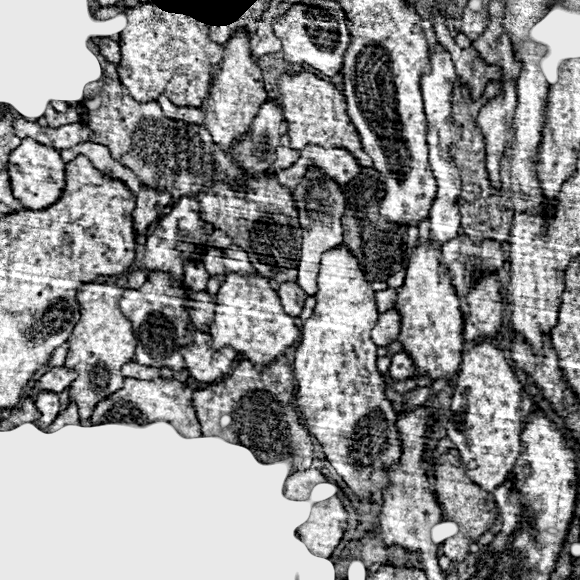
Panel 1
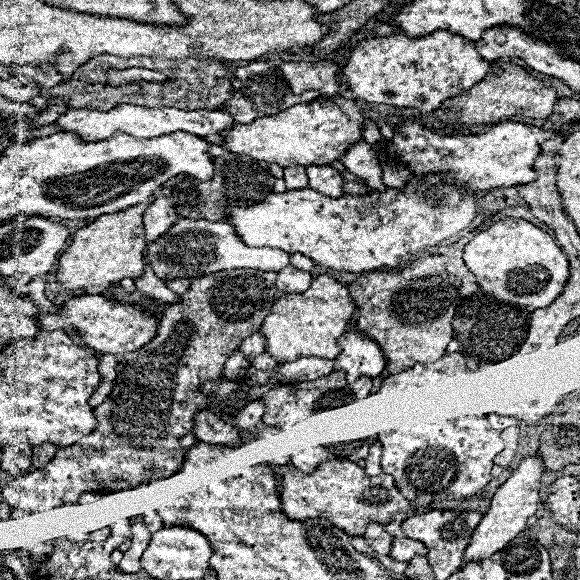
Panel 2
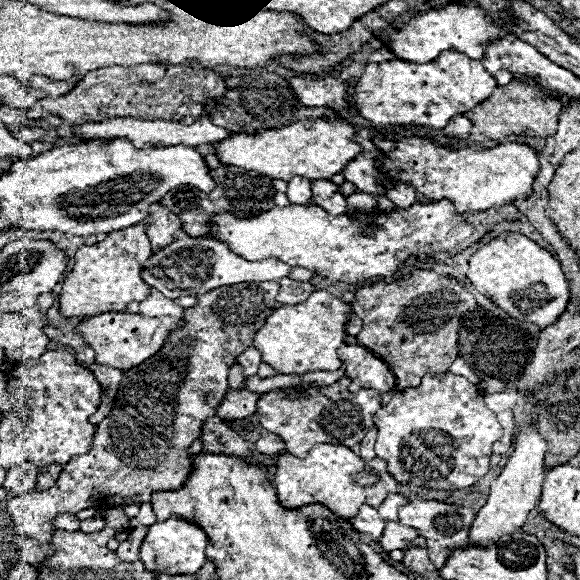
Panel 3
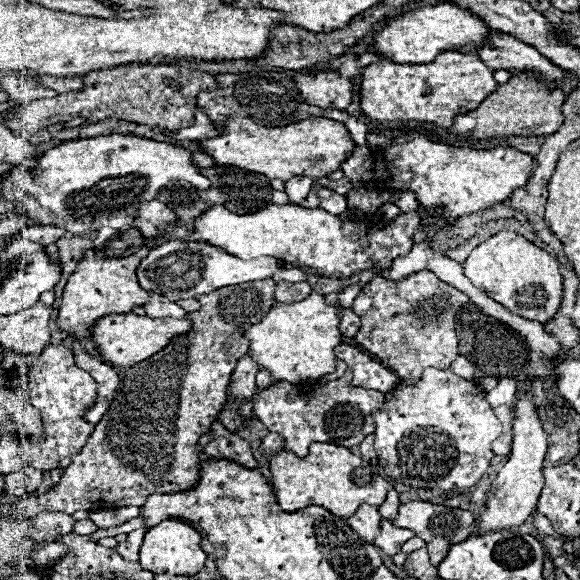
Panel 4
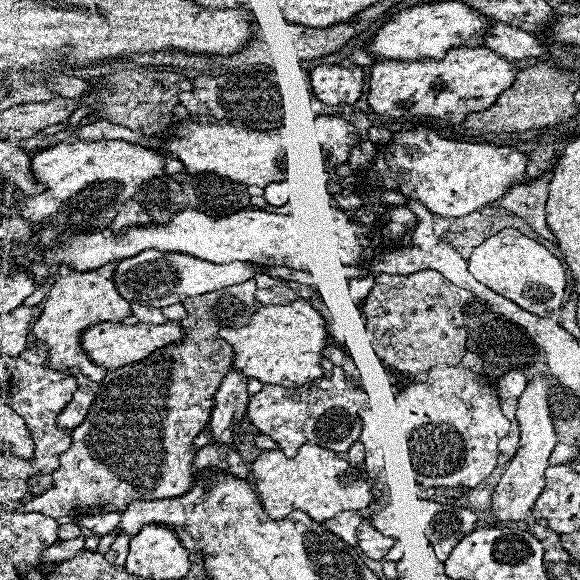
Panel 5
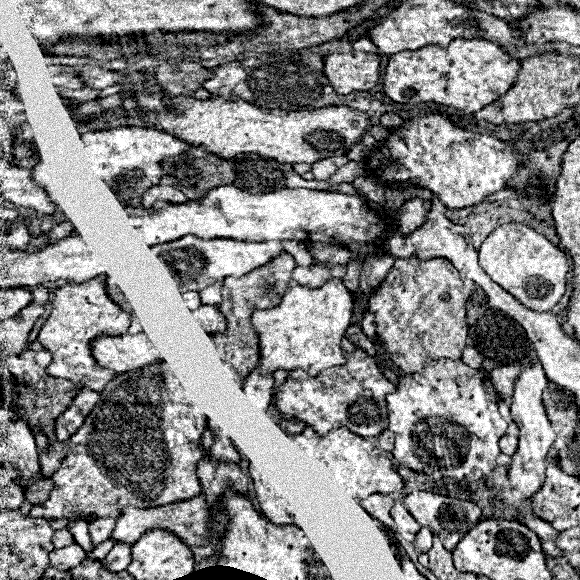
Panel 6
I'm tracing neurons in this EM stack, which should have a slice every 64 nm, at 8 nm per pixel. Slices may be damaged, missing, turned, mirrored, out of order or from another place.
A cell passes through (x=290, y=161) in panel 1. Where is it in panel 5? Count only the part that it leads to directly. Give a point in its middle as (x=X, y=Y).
(x=145, y=315)

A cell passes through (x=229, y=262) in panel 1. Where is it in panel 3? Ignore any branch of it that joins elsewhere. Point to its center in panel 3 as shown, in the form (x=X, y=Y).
(x=252, y=358)

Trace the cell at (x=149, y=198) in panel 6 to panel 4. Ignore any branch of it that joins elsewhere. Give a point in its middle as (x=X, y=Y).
(x=153, y=215)

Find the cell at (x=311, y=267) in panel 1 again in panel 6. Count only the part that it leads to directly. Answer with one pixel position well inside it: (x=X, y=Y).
(x=190, y=265)

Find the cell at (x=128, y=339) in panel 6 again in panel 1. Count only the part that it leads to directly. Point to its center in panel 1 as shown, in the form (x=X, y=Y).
(x=236, y=90)

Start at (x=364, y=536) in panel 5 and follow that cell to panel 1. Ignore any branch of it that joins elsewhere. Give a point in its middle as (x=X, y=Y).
(x=47, y=402)

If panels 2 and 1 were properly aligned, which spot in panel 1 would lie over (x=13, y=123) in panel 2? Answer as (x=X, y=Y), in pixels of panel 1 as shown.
(x=442, y=16)

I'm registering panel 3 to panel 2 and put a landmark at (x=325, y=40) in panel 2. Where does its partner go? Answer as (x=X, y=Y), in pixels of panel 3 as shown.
(x=330, y=61)

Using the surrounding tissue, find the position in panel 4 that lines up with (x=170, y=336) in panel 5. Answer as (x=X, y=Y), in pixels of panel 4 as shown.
(x=185, y=332)

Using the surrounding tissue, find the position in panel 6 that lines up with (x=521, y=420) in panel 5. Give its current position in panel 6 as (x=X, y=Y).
(x=518, y=418)

